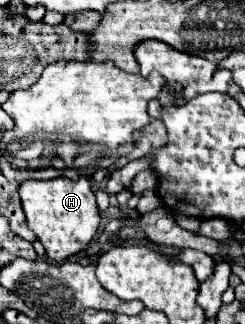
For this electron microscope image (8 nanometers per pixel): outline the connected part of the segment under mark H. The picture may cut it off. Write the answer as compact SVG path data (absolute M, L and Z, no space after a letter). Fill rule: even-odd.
M66 177L50 181L24 181L18 191L28 227L42 241L48 259L66 261L70 255L76 255L88 247L100 227L100 211L92 185L86 177L80 177L78 181Z

